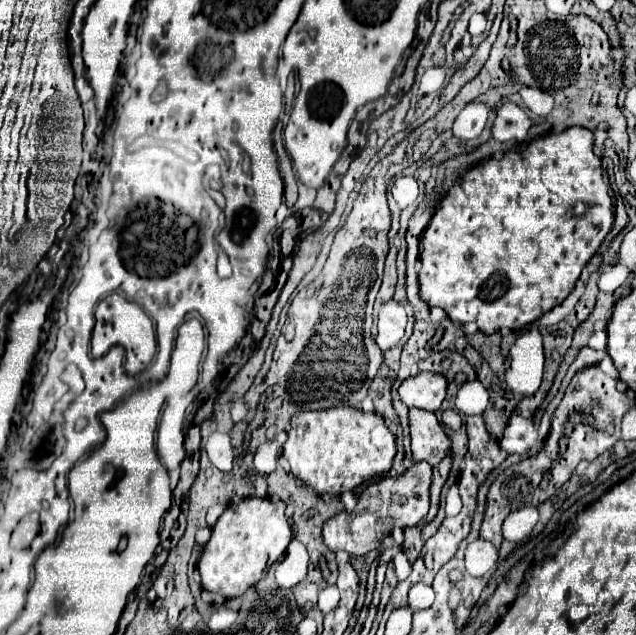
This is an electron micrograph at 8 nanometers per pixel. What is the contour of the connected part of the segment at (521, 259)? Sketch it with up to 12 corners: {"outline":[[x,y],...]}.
{"outline":[[594,135],[466,171],[420,297],[486,335],[574,289],[614,223]]}

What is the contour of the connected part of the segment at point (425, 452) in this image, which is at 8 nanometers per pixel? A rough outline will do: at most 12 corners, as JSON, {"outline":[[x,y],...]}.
{"outline":[[408,411],[412,457],[430,465],[450,449],[436,415]]}

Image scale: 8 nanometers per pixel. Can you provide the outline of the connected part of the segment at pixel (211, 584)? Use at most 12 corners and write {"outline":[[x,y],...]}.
{"outline":[[282,501],[230,505],[206,543],[202,587],[240,597],[286,551]]}

